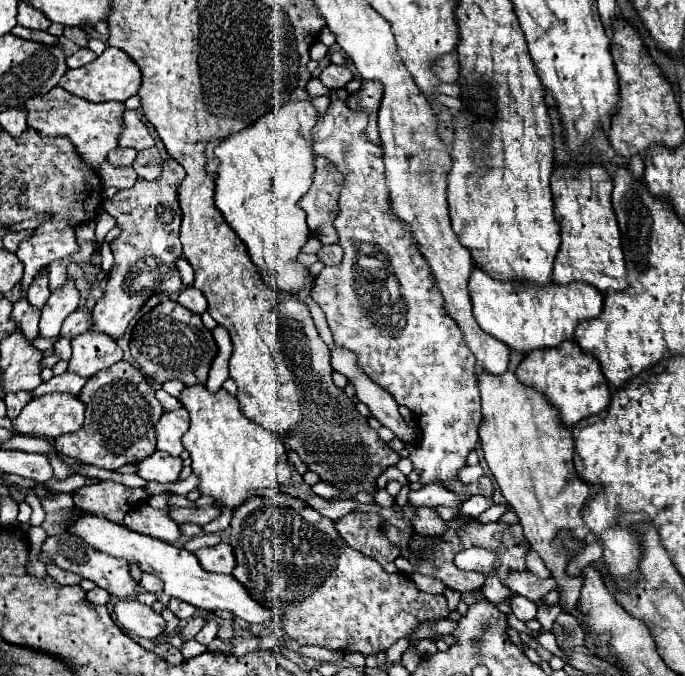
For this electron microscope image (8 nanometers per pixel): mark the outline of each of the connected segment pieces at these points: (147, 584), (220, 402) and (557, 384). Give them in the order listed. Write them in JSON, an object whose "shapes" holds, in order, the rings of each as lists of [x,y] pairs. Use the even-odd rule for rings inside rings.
{"shapes":[[[[143,573],[143,577],[141,577],[141,587],[145,587],[145,591],[157,595],[157,593],[163,591],[163,581],[161,581],[159,577],[155,577],[155,575]]],[[[187,385],[181,391],[181,403],[191,417],[183,447],[191,455],[191,469],[201,477],[199,489],[203,495],[213,495],[219,505],[235,509],[241,501],[253,497],[255,489],[287,485],[291,481],[285,445],[265,427],[249,421],[241,413],[237,399],[225,389],[209,393],[205,385]]],[[[573,339],[563,341],[553,349],[537,349],[527,353],[517,367],[517,379],[545,393],[547,399],[559,409],[559,417],[567,427],[573,427],[577,421],[605,409],[611,397],[611,389],[601,373],[599,361],[591,353],[585,353]]]]}

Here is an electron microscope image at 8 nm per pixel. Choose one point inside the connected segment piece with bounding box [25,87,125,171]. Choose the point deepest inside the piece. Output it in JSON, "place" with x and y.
{"place":[94,128]}

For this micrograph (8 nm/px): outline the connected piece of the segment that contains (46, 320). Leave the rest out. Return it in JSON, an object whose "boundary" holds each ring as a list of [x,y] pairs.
{"boundary":[[[71,277],[57,289],[51,291],[49,301],[41,309],[41,323],[39,335],[41,337],[55,337],[61,331],[61,325],[67,315],[71,315],[79,307],[79,291]]]}

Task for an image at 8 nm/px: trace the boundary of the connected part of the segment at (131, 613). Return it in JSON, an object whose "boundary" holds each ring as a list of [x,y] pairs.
{"boundary":[[[119,601],[115,605],[115,617],[121,629],[143,639],[157,639],[165,631],[165,621],[151,607],[141,605],[139,601]]]}

